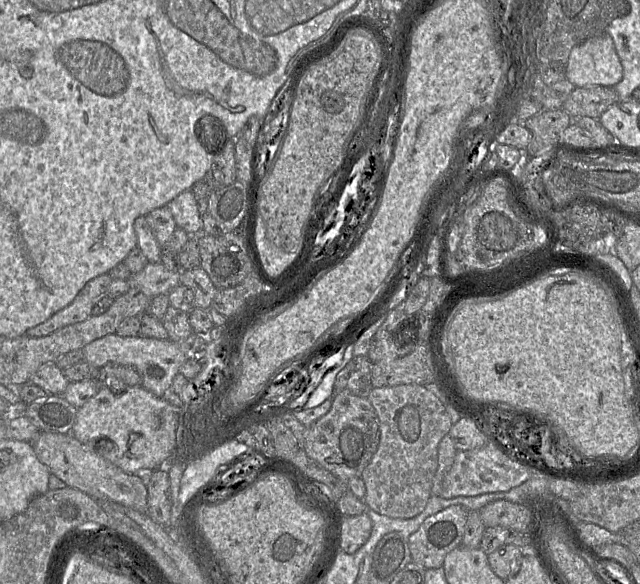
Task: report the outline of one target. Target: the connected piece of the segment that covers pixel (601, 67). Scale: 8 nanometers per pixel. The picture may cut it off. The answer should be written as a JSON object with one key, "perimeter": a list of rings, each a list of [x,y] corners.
{"perimeter":[[[607,33],[576,45],[565,65],[565,78],[575,87],[614,87],[622,77],[620,59]]]}

